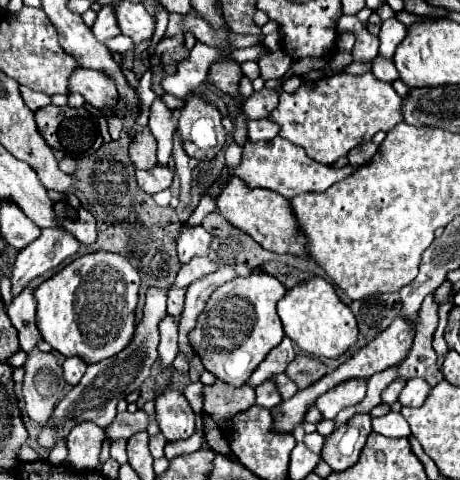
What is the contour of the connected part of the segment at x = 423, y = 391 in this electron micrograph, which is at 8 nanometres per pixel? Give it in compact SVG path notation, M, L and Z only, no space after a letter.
M409 379L399 395L399 403L405 407L421 407L431 393L431 385L425 379Z

